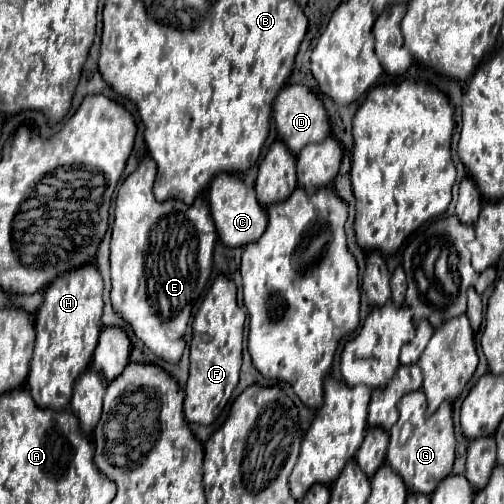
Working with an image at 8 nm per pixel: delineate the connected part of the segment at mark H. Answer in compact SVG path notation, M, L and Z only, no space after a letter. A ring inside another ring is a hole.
M94 263L66 271L44 291L44 303L36 311L36 345L26 385L40 407L64 409L72 397L72 385L92 361L102 329L102 279Z

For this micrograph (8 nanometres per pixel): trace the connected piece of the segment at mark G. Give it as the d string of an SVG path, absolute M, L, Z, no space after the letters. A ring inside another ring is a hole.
M414 391L400 399L398 403L400 417L390 429L390 445L388 445L386 461L404 479L408 491L432 495L440 479L444 479L452 471L456 439L454 439L454 427L452 427L450 401L444 401L432 415L426 415L426 409L428 409L428 403L422 391Z

